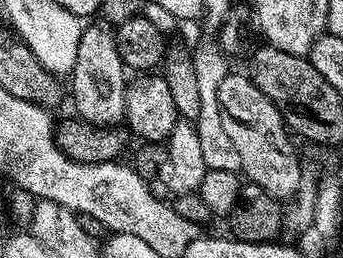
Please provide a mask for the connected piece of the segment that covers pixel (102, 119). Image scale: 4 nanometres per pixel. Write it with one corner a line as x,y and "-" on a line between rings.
106,22
84,26
81,45
77,45
77,61
71,71
69,95
75,102
74,114
95,127
113,127
124,122
123,106
129,82
128,72
117,53
115,32

